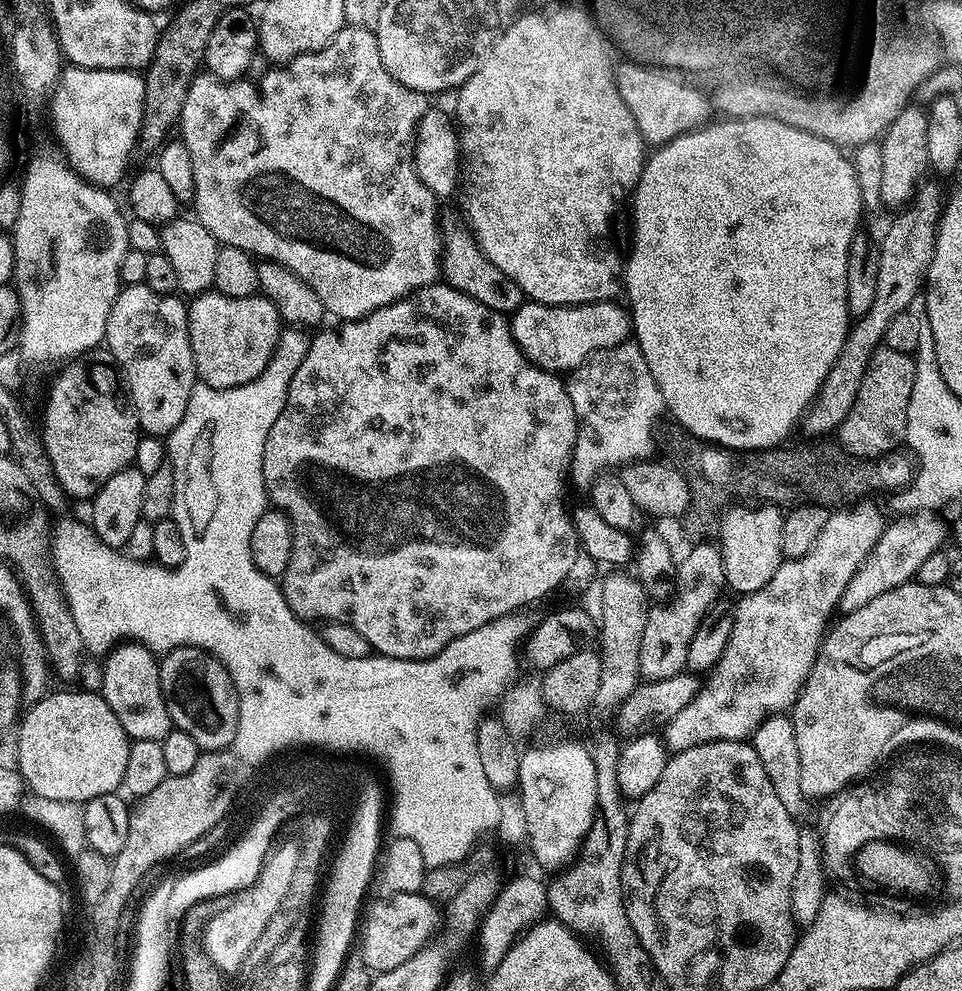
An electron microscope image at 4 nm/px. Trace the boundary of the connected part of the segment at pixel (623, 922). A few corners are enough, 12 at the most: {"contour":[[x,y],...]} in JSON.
{"contour":[[588,832],[548,912],[599,949],[644,949],[620,882],[628,832]]}

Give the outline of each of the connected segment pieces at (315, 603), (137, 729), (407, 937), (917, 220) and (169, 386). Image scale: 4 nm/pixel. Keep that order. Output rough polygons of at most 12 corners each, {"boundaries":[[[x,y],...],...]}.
{"boundaries":[[[446,282],[308,341],[286,606],[429,660],[573,575],[578,421]],[[124,642],[107,653],[98,691],[129,741],[174,725],[157,653]],[[420,892],[381,896],[358,921],[358,955],[379,974],[433,939]],[[919,187],[879,237],[878,290],[849,327],[804,413],[805,437],[835,433],[886,326],[925,287],[942,213]],[[121,287],[103,343],[140,431],[166,438],[198,383],[176,294]]]}

